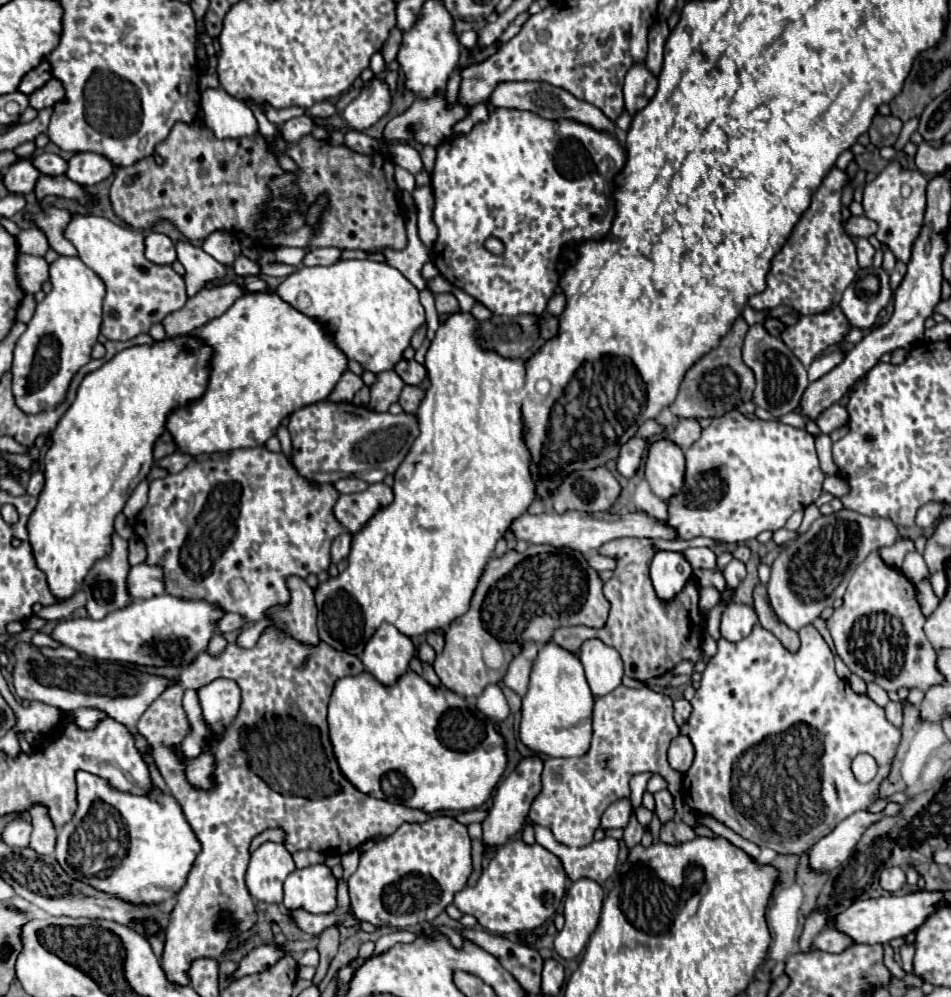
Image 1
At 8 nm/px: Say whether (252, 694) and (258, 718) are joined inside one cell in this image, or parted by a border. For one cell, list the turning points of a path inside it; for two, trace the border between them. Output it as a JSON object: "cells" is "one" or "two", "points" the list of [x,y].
{"cells":"one","points":[[261,712]]}

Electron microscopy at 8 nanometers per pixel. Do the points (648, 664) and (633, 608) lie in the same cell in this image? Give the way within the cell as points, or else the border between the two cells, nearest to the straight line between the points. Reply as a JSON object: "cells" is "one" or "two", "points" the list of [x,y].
{"cells":"one","points":[[637,636]]}

